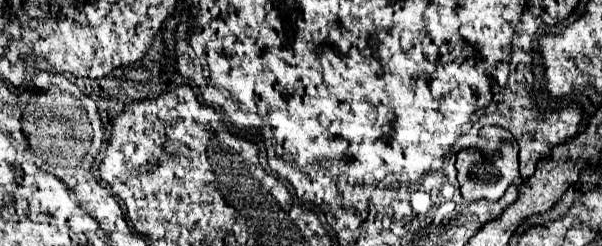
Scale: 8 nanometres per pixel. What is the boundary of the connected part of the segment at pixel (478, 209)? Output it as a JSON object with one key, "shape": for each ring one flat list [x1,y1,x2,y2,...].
{"shape":[[477,200,477,202,473,202,471,208,475,214,479,214,479,226,483,226,487,220,501,216,501,212,503,212,501,202,491,202,491,200]]}

